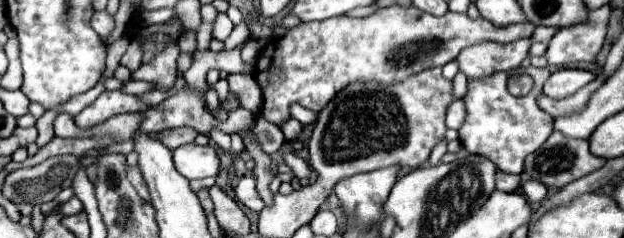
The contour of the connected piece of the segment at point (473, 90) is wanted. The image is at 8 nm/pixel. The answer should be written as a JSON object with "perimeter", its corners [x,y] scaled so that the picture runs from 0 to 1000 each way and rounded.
{"perimeter":[[[848,277],[848,286],[838,286],[838,303],[848,311],[857,345],[845,403],[829,412],[816,395],[813,303],[793,303],[777,328],[752,328],[748,395],[742,403],[748,487],[742,529],[736,538],[736,597],[755,647],[784,655],[800,714],[816,731],[835,731],[841,664],[854,647],[857,630],[864,630],[886,555],[886,496],[877,487],[877,471],[870,471],[857,429],[873,336],[883,311],[880,286]]]}

